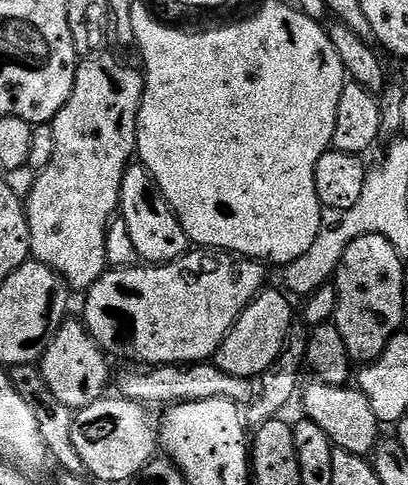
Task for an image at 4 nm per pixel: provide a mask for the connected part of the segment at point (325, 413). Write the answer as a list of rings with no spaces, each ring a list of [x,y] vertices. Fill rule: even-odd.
[[[319,380],[313,383],[313,386],[305,385],[302,390],[304,410],[308,413],[305,414],[307,421],[318,424],[318,428],[322,428],[322,432],[326,432],[326,436],[332,441],[333,447],[351,454],[371,455],[376,443],[381,441],[382,424],[378,416],[374,416],[374,408],[370,408],[370,400],[366,400],[363,392],[351,385],[331,386]]]

